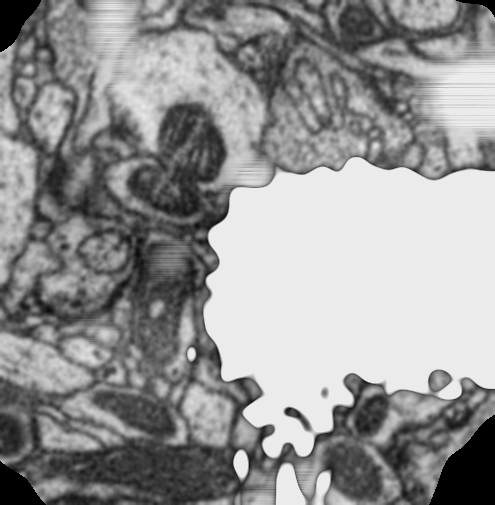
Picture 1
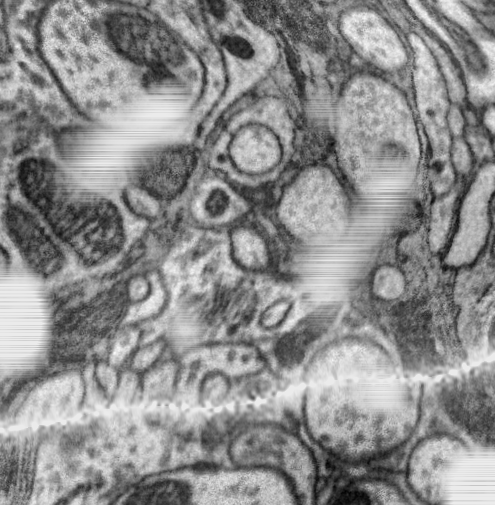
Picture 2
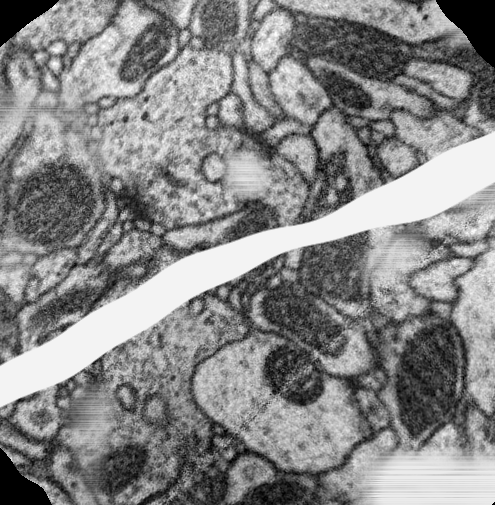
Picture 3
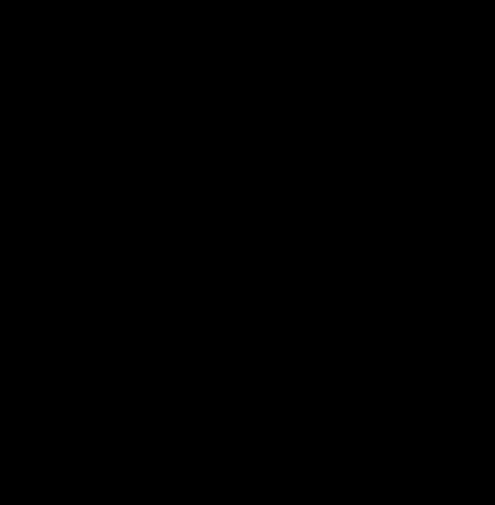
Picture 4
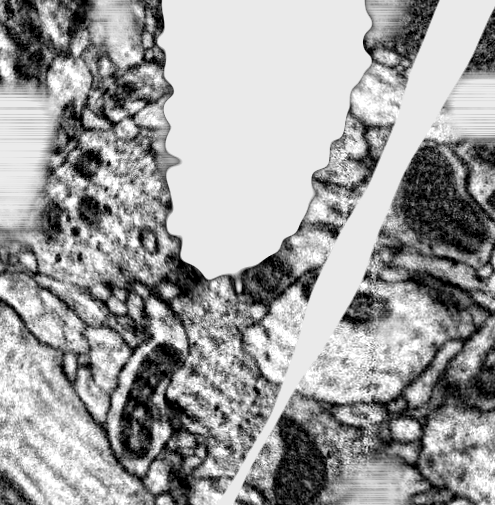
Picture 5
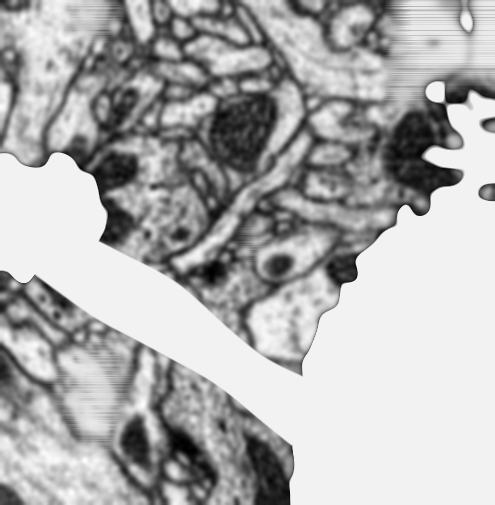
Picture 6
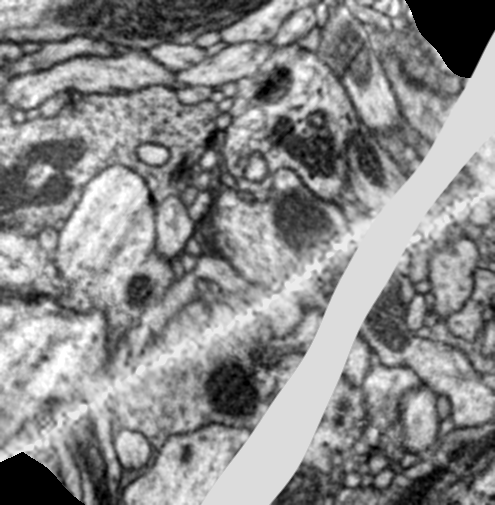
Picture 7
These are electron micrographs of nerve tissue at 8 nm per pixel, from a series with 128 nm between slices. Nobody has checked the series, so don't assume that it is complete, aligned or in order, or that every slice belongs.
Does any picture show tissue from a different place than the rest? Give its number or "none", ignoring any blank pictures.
2

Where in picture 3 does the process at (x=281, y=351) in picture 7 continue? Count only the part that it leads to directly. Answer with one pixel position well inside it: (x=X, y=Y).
(x=435, y=282)

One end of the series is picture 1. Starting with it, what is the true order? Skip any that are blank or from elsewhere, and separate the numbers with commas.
1, 3, 5, 6, 7

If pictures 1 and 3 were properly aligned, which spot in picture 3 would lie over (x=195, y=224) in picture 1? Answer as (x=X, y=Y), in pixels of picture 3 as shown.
(x=301, y=297)

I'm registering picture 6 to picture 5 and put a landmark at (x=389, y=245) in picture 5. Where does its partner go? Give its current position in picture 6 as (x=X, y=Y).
(x=388, y=207)

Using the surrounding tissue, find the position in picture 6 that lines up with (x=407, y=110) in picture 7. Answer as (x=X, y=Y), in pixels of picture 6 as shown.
(x=50, y=125)

